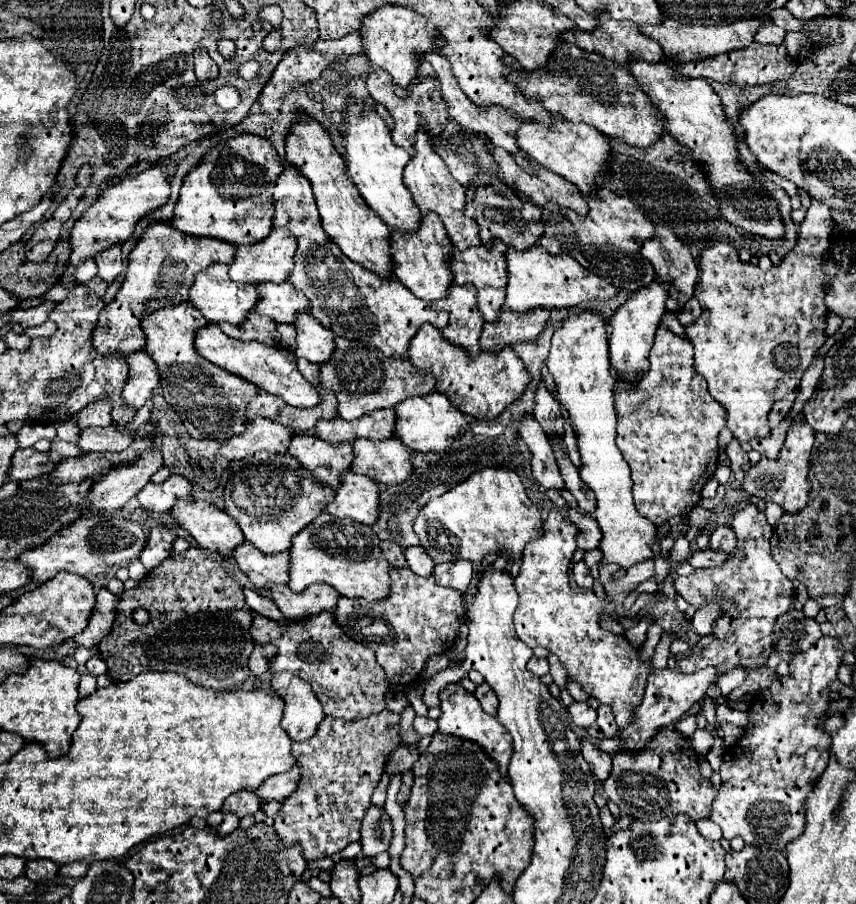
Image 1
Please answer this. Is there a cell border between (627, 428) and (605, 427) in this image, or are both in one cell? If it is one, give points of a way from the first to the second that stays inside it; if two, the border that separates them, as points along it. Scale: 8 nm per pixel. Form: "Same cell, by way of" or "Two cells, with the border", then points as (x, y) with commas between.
Two cells, with the border (614, 388), (613, 397), (617, 416), (617, 438), (615, 441), (621, 450), (621, 455), (624, 455), (624, 460), (628, 462), (631, 468)

